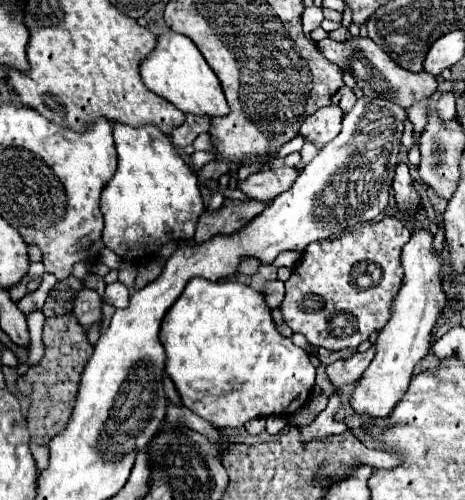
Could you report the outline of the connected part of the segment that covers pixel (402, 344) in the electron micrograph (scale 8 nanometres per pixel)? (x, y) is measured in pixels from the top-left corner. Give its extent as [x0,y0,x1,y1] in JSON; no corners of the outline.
[350,231,446,431]

